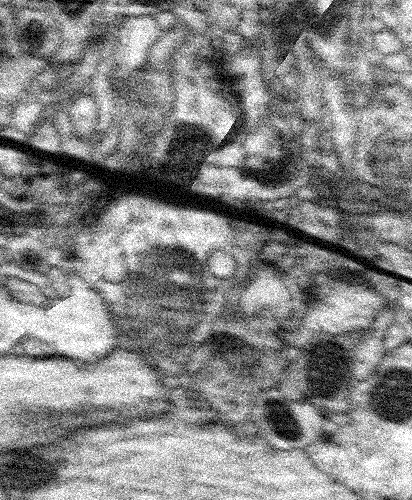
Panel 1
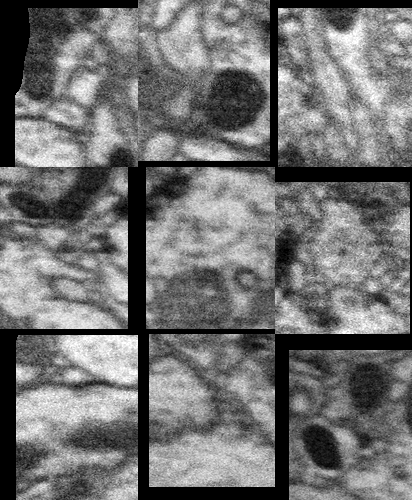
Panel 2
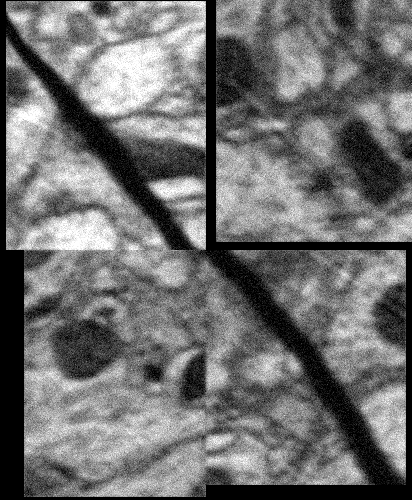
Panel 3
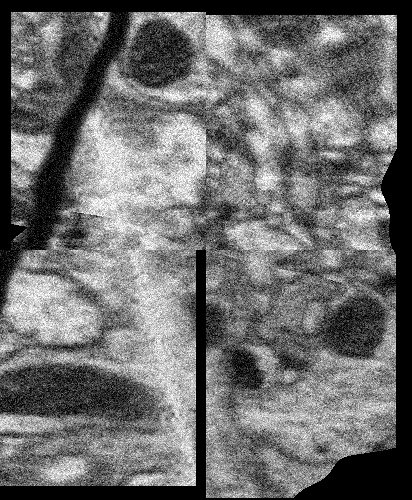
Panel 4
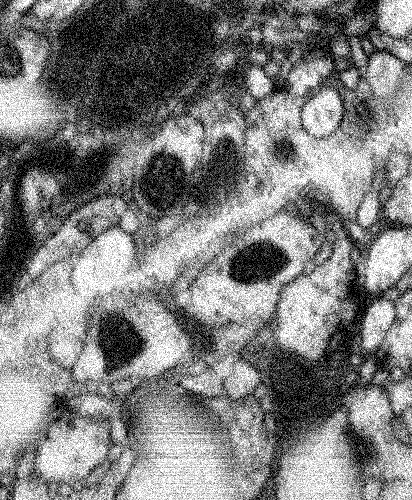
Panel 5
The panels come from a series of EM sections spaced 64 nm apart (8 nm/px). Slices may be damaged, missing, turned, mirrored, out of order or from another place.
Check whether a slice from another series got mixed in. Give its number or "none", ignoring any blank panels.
5

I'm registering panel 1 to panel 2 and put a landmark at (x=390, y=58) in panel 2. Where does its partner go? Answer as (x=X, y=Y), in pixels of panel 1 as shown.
(x=373, y=68)

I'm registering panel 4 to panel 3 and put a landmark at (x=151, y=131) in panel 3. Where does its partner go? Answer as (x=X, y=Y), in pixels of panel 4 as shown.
(x=20, y=364)

